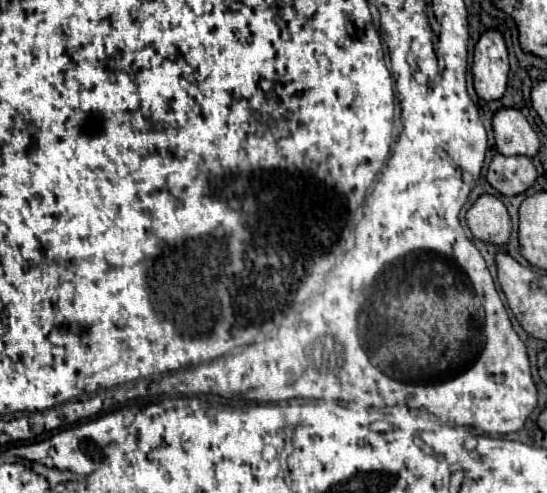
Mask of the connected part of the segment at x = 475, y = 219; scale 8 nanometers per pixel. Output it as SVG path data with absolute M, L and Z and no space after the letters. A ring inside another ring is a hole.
M482 194L466 212L466 224L474 238L504 244L510 238L512 224L506 206L492 194Z

